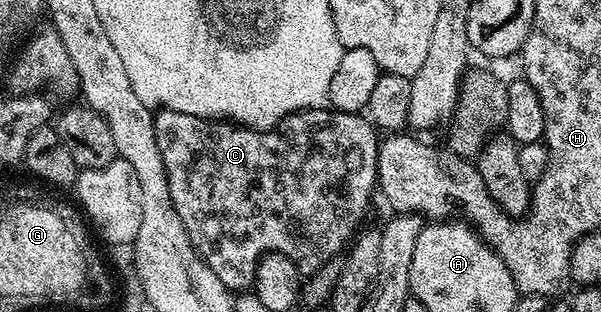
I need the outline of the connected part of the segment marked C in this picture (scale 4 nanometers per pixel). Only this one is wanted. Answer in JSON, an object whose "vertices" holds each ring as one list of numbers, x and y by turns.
{"vertices":[[321,106,290,115,286,119,281,120,274,128,257,130,255,128,237,126,224,118,182,114,181,112,161,107,155,113,152,125,154,126,154,134,158,142,158,150,162,154,162,162,165,166,174,210,190,238,193,250,200,256,206,267,214,270,216,277,229,290,244,290,247,289,244,288,247,284,249,286,253,283,254,272,252,267,257,263,261,254,280,252,283,255,285,252,292,252,289,260,293,262,304,262,304,252,311,252,311,254,316,256,317,254,312,251,312,244,316,244,316,240,320,240,320,236,324,236,324,232,328,232,328,224,332,224,332,220,336,220,336,216,347,217,355,204,363,202,364,195,367,194,370,184,374,178,376,179,378,166,378,140,376,144,376,135,378,135,378,132,363,115,354,112,337,112,331,107]]}

